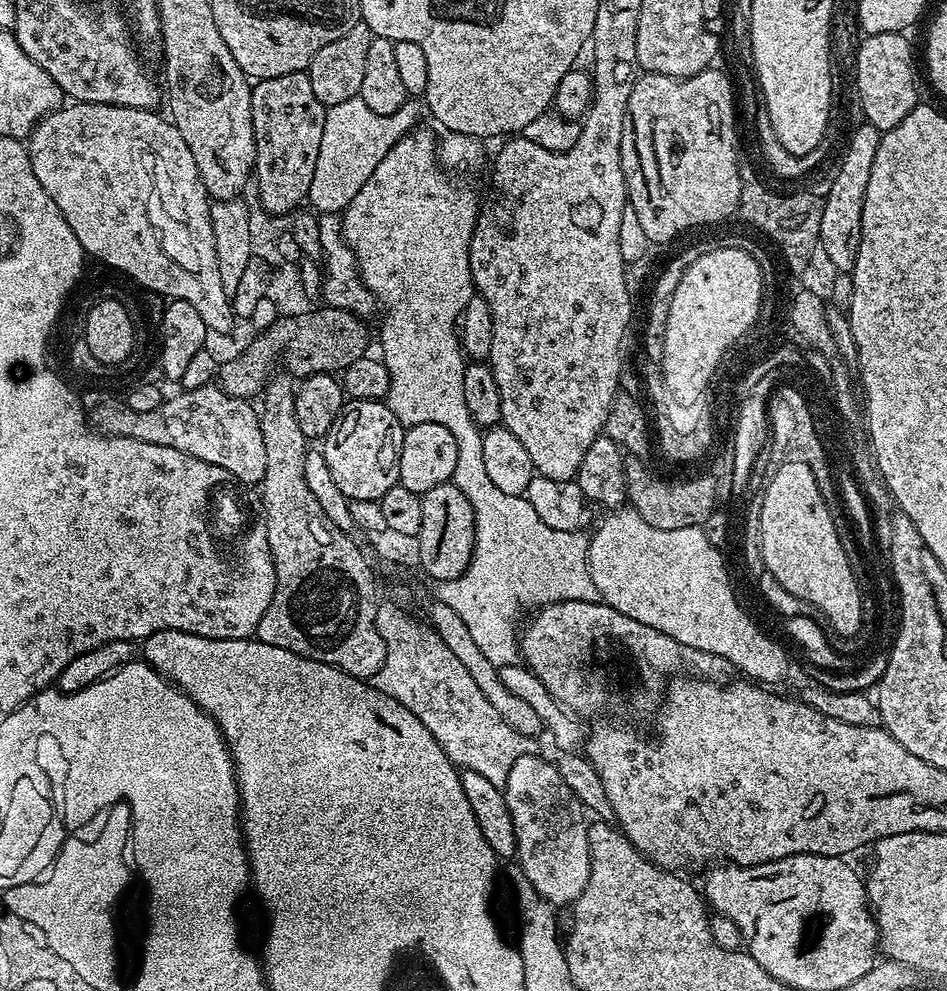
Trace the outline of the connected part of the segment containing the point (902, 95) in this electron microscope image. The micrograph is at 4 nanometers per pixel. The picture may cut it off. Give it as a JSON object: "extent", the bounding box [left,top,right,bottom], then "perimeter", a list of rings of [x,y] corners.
{"extent":[854,32,918,133],"perimeter":[[[887,32],[859,42],[856,49],[856,83],[854,91],[860,95],[860,108],[864,111],[863,119],[873,124],[879,132],[886,133],[918,103],[916,97],[916,68],[912,65],[912,48],[908,45],[904,32]]]}

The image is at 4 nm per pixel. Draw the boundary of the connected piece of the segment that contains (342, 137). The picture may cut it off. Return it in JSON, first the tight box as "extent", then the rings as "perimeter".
{"extent":[306,97,422,215],"perimeter":[[[356,97],[327,109],[323,120],[322,145],[306,197],[309,207],[311,204],[312,210],[321,215],[341,213],[373,174],[378,162],[382,162],[397,141],[417,125],[420,108],[422,112],[419,101],[407,100],[393,115],[378,115]]]}

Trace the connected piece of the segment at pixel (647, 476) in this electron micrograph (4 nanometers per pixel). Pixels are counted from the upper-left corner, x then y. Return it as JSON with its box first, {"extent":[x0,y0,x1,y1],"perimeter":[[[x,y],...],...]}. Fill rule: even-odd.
{"extent":[624,459,718,530],"perimeter":[[[629,459],[624,465],[624,477],[628,482],[628,500],[636,507],[634,512],[639,519],[662,530],[704,526],[713,519],[712,511],[716,506],[718,508],[717,477],[716,480],[712,476],[700,476],[697,480],[663,480],[644,467],[648,466],[634,459]]]}

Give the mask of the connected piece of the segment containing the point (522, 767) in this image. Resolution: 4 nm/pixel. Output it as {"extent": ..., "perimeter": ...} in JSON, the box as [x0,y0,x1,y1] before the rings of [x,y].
{"extent":[502,752,589,906],"perimeter":[[[530,752],[514,762],[502,791],[514,819],[516,860],[520,862],[523,877],[554,906],[575,903],[589,880],[588,822],[584,820],[586,810],[581,801],[563,782],[555,763]]]}

